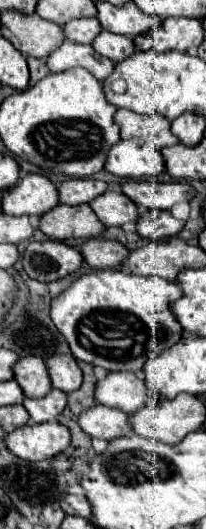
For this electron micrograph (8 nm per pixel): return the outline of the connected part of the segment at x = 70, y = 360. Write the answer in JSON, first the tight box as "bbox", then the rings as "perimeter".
{"bbox":[44,355,82,393],"perimeter":[[[54,355],[54,357],[46,357],[44,361],[50,373],[52,387],[70,393],[82,385],[82,371],[72,355]]]}

